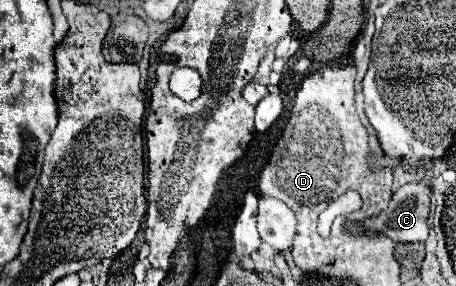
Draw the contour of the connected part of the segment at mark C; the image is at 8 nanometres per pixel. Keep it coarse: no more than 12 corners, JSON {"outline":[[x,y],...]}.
{"outline":[[405,184],[353,234],[425,242],[429,186]]}

